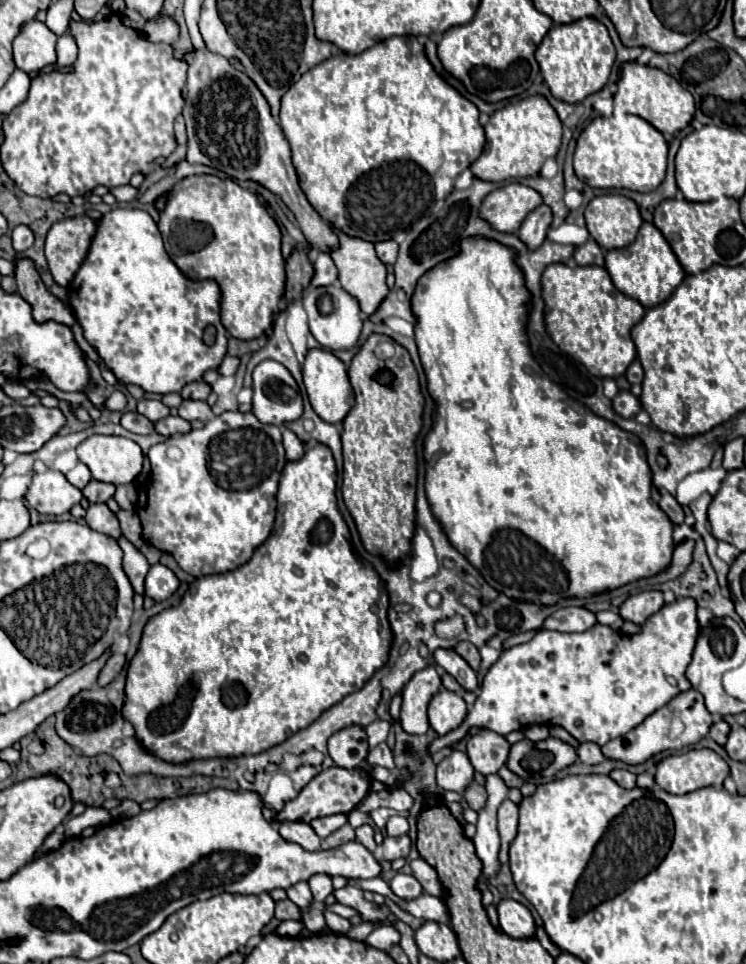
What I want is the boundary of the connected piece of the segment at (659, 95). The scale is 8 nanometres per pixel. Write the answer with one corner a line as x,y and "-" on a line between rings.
635,61
623,63
621,79
617,83
617,93
613,95
613,101
617,113
639,115
661,133
671,133
671,135
685,129
695,115
695,101
691,99
691,93
687,89
683,89
675,79
671,79
671,75
663,73
661,69
639,65

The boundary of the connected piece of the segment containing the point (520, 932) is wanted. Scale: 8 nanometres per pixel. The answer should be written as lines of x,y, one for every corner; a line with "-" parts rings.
501,899
497,905
499,925
513,939
527,939
535,933
535,921
531,911
513,899

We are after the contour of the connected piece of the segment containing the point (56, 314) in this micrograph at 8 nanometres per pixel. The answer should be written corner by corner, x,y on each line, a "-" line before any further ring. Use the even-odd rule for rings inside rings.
23,259
15,265
15,279
17,291
19,295
23,295
23,299
27,299
27,303
31,303
33,319
37,323
47,323
47,319
51,319
63,323
65,327
75,325
75,317
71,315
67,305
47,291
29,259

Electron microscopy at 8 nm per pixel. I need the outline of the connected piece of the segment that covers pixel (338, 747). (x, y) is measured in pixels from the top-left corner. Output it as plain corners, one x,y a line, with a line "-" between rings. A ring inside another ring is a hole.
359,725
343,727
329,739
329,755
335,761
335,765
353,769
359,767
369,751
367,733

